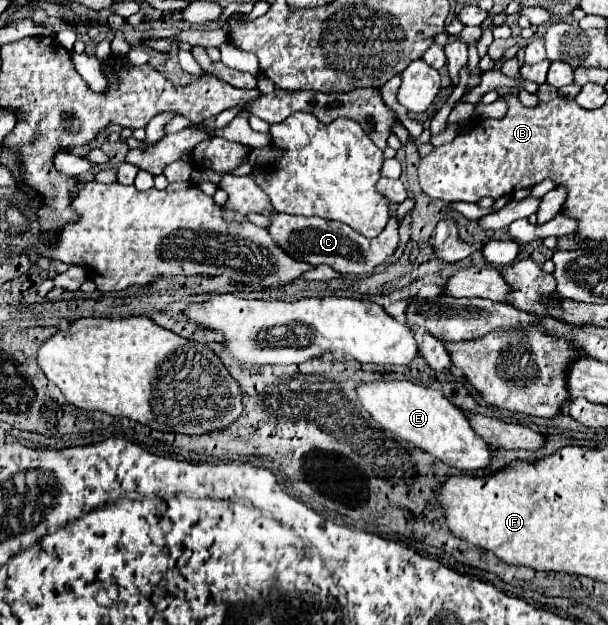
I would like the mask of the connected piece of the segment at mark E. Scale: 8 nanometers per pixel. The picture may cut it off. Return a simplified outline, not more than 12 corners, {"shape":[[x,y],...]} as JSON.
{"shape":[[360,384],[382,428],[444,464],[490,466],[490,446],[442,392]]}

